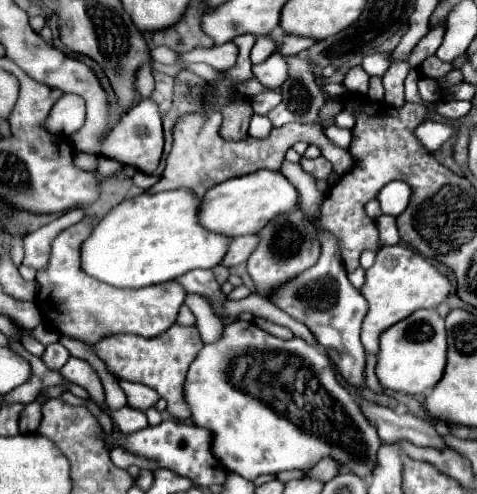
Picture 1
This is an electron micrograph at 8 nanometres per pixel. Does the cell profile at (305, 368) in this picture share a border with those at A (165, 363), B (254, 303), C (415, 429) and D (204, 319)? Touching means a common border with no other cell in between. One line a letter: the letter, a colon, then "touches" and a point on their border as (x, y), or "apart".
A: touches (185, 381)
B: touches (305, 341)
C: touches (366, 418)
D: touches (220, 336)

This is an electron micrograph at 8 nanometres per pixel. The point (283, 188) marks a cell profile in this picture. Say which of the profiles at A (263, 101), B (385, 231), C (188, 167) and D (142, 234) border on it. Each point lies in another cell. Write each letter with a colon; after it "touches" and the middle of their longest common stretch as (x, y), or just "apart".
A: apart
B: apart
C: touches (238, 176)
D: touches (206, 227)

